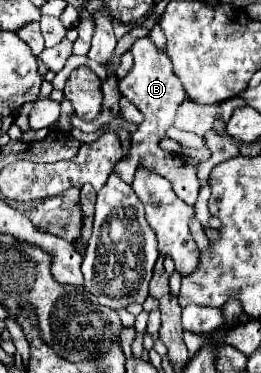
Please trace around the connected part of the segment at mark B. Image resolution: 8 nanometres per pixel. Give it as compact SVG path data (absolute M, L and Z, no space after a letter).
M149 36L137 38L135 44L131 46L131 54L133 54L135 62L133 62L133 68L129 70L129 74L123 80L119 80L119 90L131 104L135 104L139 108L139 112L145 116L145 120L131 134L131 146L129 146L127 154L117 162L115 174L119 174L119 178L123 182L131 184L135 178L135 170L139 166L143 166L145 170L165 176L171 182L175 194L183 202L193 206L197 202L197 194L199 194L199 178L197 178L199 160L191 158L191 162L179 162L179 158L175 158L175 154L171 154L159 146L159 142L167 136L167 130L173 126L177 108L187 98L187 94L185 94L179 78L173 74L171 60L167 58L165 52L161 52L155 46L155 42Z

